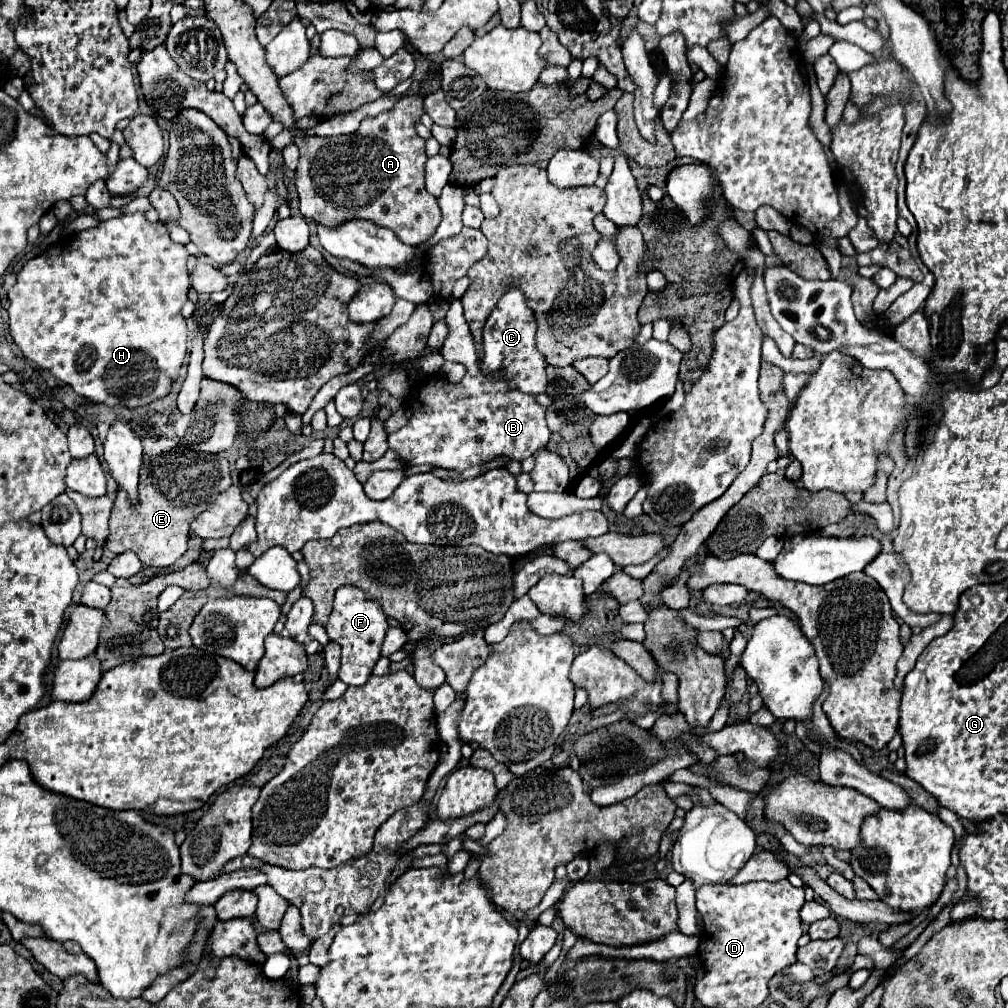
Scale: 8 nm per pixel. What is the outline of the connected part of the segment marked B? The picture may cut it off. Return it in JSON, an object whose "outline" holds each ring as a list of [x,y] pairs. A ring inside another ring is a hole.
{"outline":[[[459,301],[451,303],[447,327],[449,337],[441,347],[443,359],[463,363],[467,375],[461,383],[449,383],[443,377],[429,377],[425,383],[413,386],[404,403],[410,409],[415,403],[413,415],[403,429],[389,435],[389,449],[393,449],[407,467],[433,465],[465,471],[473,465],[487,463],[497,455],[523,461],[539,447],[545,447],[551,435],[545,423],[545,407],[537,405],[533,395],[509,389],[507,383],[499,383],[499,379],[485,379],[479,371],[475,339]]]}

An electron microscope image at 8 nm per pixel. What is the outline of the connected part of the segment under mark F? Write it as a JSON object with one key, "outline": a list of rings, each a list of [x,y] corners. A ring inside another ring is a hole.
{"outline":[[[343,585],[337,589],[333,611],[327,621],[327,635],[331,641],[341,645],[341,667],[339,667],[337,677],[345,685],[367,683],[377,659],[381,657],[381,645],[383,645],[387,627],[389,627],[387,615],[379,609],[375,601],[367,599],[367,595],[361,589],[353,585]]]}

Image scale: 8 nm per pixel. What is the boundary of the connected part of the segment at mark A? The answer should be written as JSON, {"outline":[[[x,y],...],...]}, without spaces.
{"outline":[[[403,95],[391,111],[365,119],[359,125],[359,129],[351,135],[325,139],[297,131],[295,145],[301,151],[301,159],[295,169],[295,187],[299,193],[299,201],[301,201],[299,209],[303,217],[309,217],[323,225],[335,225],[347,219],[369,219],[375,225],[393,229],[393,233],[405,245],[419,245],[427,241],[435,233],[441,221],[441,211],[437,199],[425,191],[425,183],[423,183],[423,159],[427,159],[425,141],[415,133],[413,127],[421,115],[423,115],[423,97]]]}

